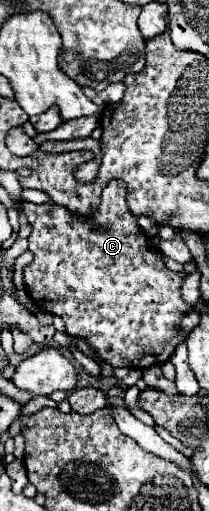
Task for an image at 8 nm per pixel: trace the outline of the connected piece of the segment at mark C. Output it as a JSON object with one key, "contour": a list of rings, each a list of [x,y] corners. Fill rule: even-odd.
{"contour":[[[125,194],[117,196],[117,204],[103,202],[89,216],[71,214],[65,206],[51,202],[21,202],[21,212],[33,228],[29,236],[33,262],[25,266],[23,278],[27,294],[39,310],[61,316],[69,336],[85,338],[93,350],[113,366],[149,368],[167,362],[177,344],[187,338],[181,322],[193,308],[187,306],[179,294],[183,274],[171,272],[163,262],[163,254],[149,244],[149,238],[145,238],[137,224],[137,216],[133,216],[125,204]]]}

